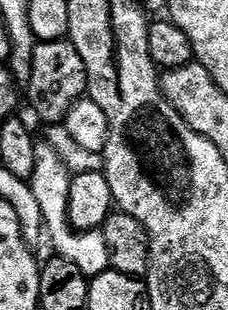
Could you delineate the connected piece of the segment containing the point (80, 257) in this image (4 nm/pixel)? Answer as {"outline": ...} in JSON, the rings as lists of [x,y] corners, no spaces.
{"outline":[[[47,141],[40,142],[35,149],[35,168],[30,177],[31,192],[37,197],[43,214],[43,226],[46,234],[51,235],[51,243],[55,246],[54,254],[65,261],[73,261],[81,273],[94,277],[105,273],[111,265],[109,245],[105,245],[102,230],[77,231],[71,226],[67,210],[69,209],[69,189],[71,188],[72,173],[68,171],[61,157]]]}

